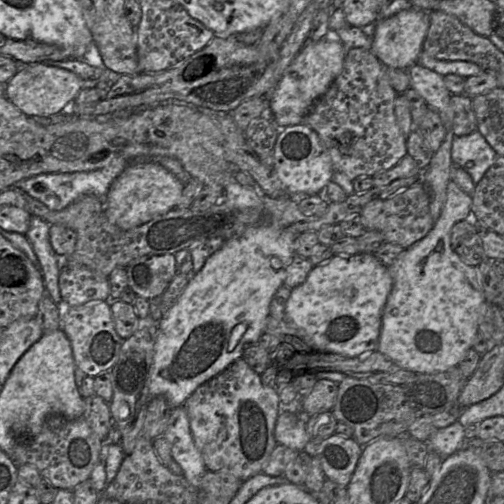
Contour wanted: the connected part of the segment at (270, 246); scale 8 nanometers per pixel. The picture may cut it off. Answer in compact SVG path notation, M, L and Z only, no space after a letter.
M248 227L243 232L226 239L222 247L207 258L203 267L190 278L188 284L177 301L158 323L153 360L143 387L143 394L146 398L146 404L148 404L152 398L162 396L172 408L182 406L201 385L221 374L234 362L241 359L243 353L249 347L258 343L260 337L264 334L266 320L270 316L269 308L271 300L278 288L281 285L284 285L287 269L295 256L294 241L296 236L296 234L281 229Z

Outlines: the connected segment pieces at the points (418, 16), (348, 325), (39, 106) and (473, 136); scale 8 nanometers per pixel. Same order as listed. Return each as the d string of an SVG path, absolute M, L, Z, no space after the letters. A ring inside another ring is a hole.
M416 8L400 11L389 18L378 19L375 22L371 51L382 65L407 70L418 63L428 28L429 13Z
M372 253L332 255L325 263L313 266L306 280L291 289L286 320L302 333L313 352L357 357L378 348L382 310L391 288L388 266Z
M44 63L19 65L18 72L6 84L6 97L25 115L51 118L71 106L83 89L84 80L75 73Z
M477 130L468 135L455 136L452 141L452 163L463 168L471 176L474 184L481 180L497 156Z

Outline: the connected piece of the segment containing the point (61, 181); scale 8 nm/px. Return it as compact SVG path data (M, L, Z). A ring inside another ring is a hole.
M116 158L114 159L110 164L108 164L105 167L102 167L100 169L97 170L91 170L91 171L82 171L82 172L69 172L69 173L43 173L43 174L39 174L36 176L32 176L26 179L23 179L19 182L17 182L15 184L15 186L21 188L23 191L25 191L29 196L31 196L32 198L40 201L41 203L43 203L48 209L53 210L53 211L60 211L63 210L64 208L66 208L69 204L71 204L73 201L75 201L77 198L79 198L82 195L85 194L93 194L96 197L98 197L99 199L101 199L102 201L104 201L104 206L105 206L105 200L106 200L106 196L108 193L108 190L110 188L110 185L112 184L112 182L123 172L123 170L126 168L126 166L131 163L133 161L125 159L125 158Z

